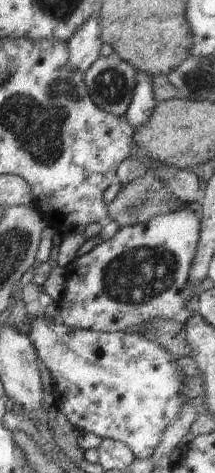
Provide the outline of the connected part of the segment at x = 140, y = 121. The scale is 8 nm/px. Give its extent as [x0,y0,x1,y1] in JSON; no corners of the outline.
[126,71,157,128]

